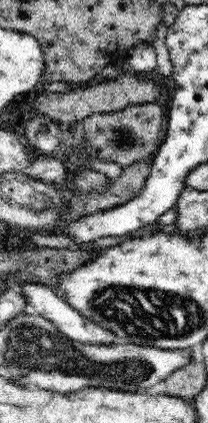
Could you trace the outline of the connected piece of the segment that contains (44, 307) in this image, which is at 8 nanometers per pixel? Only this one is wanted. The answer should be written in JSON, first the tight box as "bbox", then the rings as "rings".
{"bbox":[21,282,121,346],"rings":[[[40,282],[21,284],[23,296],[27,301],[26,313],[44,317],[49,320],[63,335],[91,346],[121,342],[111,331],[83,318],[75,308],[57,297],[53,289]]]}

